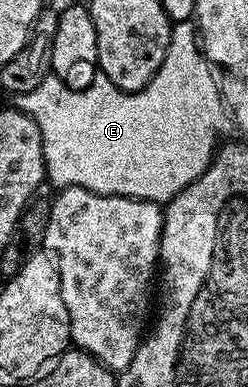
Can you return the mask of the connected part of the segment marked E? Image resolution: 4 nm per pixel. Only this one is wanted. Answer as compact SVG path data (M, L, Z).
M191 27L172 28L171 42L169 43L169 51L165 55L165 63L161 63L155 78L145 88L138 89L136 93L121 92L121 90L115 88L113 83L109 83L107 77L102 75L96 76L94 83L84 89L71 89L60 77L48 75L41 79L41 83L37 83L37 87L33 87L33 91L18 94L17 108L23 113L28 113L41 131L43 158L47 168L46 180L50 184L52 181L55 187L76 185L94 193L103 193L106 197L136 197L142 201L166 203L172 201L182 189L189 187L189 183L193 183L211 166L215 151L221 144L219 136L226 131L227 121L229 125L229 113L223 104L223 96L219 94L219 82L216 74L213 72L212 66L207 64L200 42L197 40L196 30L187 28Z

